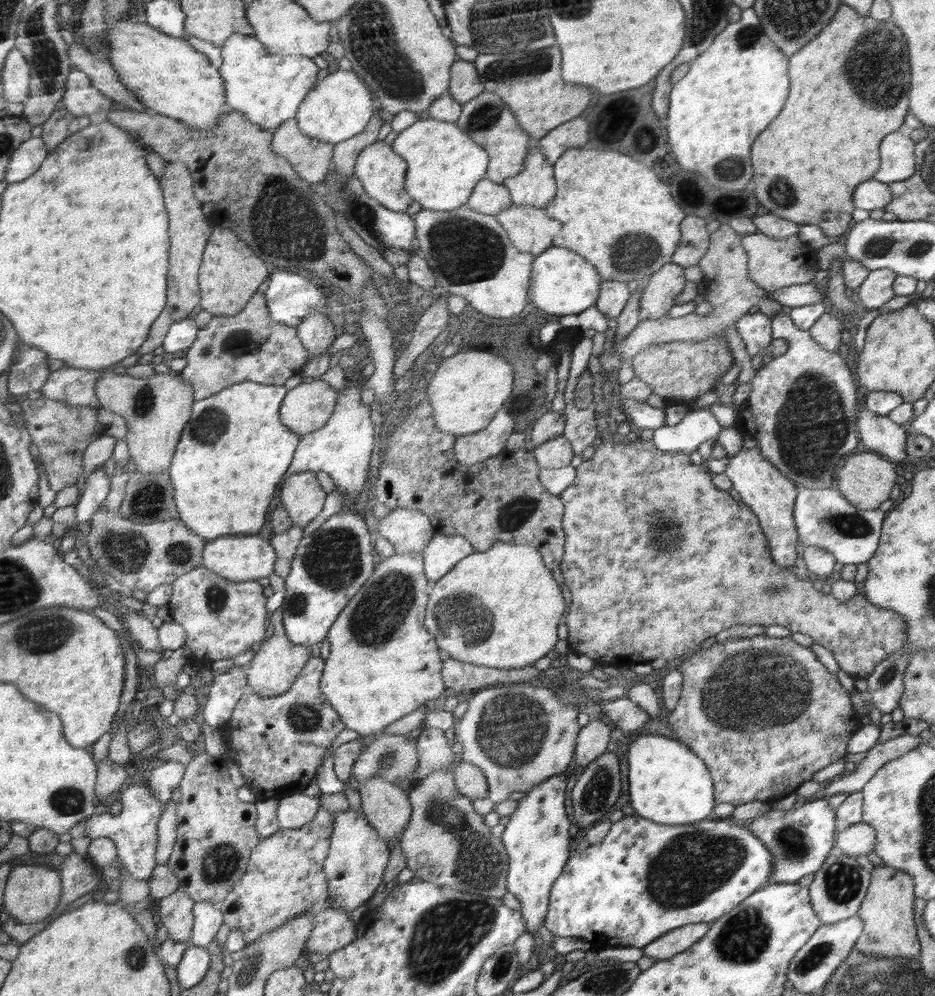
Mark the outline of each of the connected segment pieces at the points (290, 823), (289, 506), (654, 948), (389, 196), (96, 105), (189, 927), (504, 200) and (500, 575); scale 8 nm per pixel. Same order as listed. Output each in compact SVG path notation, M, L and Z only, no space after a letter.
M304 792L294 793L287 797L279 799L279 807L277 810L277 819L280 829L295 829L308 824L322 808L318 797L310 797L305 795Z
M304 471L291 474L282 482L278 501L285 508L293 526L305 528L324 508L323 486L320 486L317 474Z
M699 922L671 930L650 945L643 946L643 954L656 958L657 961L666 961L696 944L710 928L709 923Z
M377 141L358 154L354 172L356 178L363 183L363 189L382 206L396 212L413 215L420 213L423 208L406 191L407 170L408 162L401 155L396 154L391 146L383 141Z
M75 68L71 72L68 90L63 100L63 107L78 116L90 116L96 112L110 110L114 99L104 94L95 85L86 71Z
M182 889L159 900L162 924L169 930L169 938L190 941L195 929L197 900Z
M486 176L467 201L467 205L484 214L495 215L508 209L512 204L510 191L501 183L492 182Z
M495 542L486 552L474 551L465 557L448 578L441 578L433 585L435 590L427 608L427 630L436 637L441 650L453 659L478 666L515 669L534 664L560 646L558 626L565 624L570 598L564 594L566 586L556 581L556 574L552 574L535 547Z

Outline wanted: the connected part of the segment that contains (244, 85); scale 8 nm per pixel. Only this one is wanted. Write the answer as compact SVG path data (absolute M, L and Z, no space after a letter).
M236 34L223 47L224 65L219 69L228 88L227 112L241 112L253 125L263 129L278 129L284 122L296 118L307 94L320 83L320 62L316 58L272 53L253 35Z

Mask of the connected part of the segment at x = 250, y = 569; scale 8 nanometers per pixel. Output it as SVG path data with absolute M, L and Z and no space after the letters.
M235 535L232 538L209 540L204 552L203 565L234 582L268 580L274 573L276 554L269 541L260 535Z

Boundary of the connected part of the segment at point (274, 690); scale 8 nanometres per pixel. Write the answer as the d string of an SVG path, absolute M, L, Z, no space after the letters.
M275 610L272 615L272 630L267 639L255 649L256 654L247 666L247 686L250 693L262 697L277 697L284 694L294 684L296 677L302 672L304 665L311 660L309 647L296 645L287 637L286 628L283 626L283 612Z

